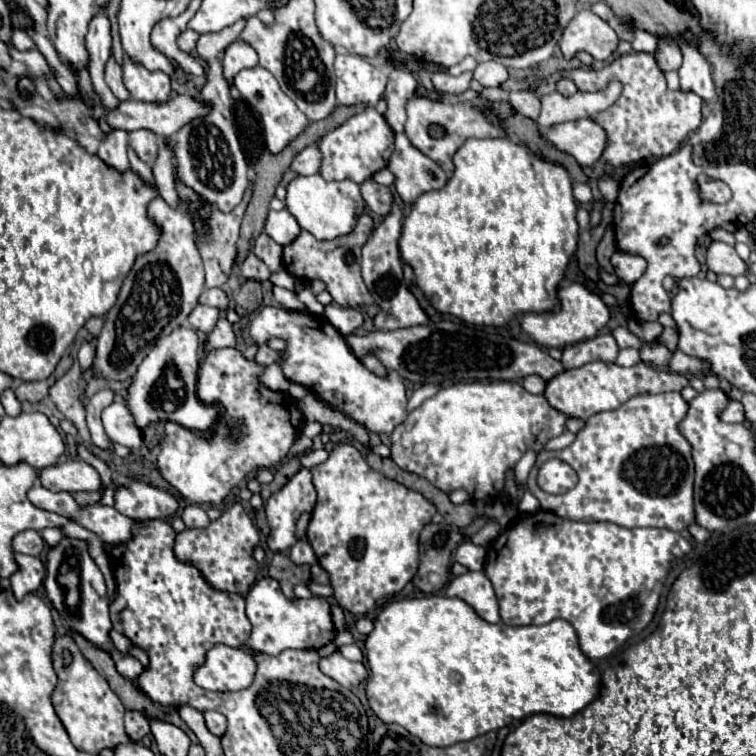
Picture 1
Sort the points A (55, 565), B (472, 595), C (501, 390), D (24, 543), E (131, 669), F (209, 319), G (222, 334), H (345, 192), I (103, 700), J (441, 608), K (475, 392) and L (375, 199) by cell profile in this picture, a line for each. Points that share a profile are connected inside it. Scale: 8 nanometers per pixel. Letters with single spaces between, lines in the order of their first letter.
A
B
C K
D
E
F
G
H
I
J
L

